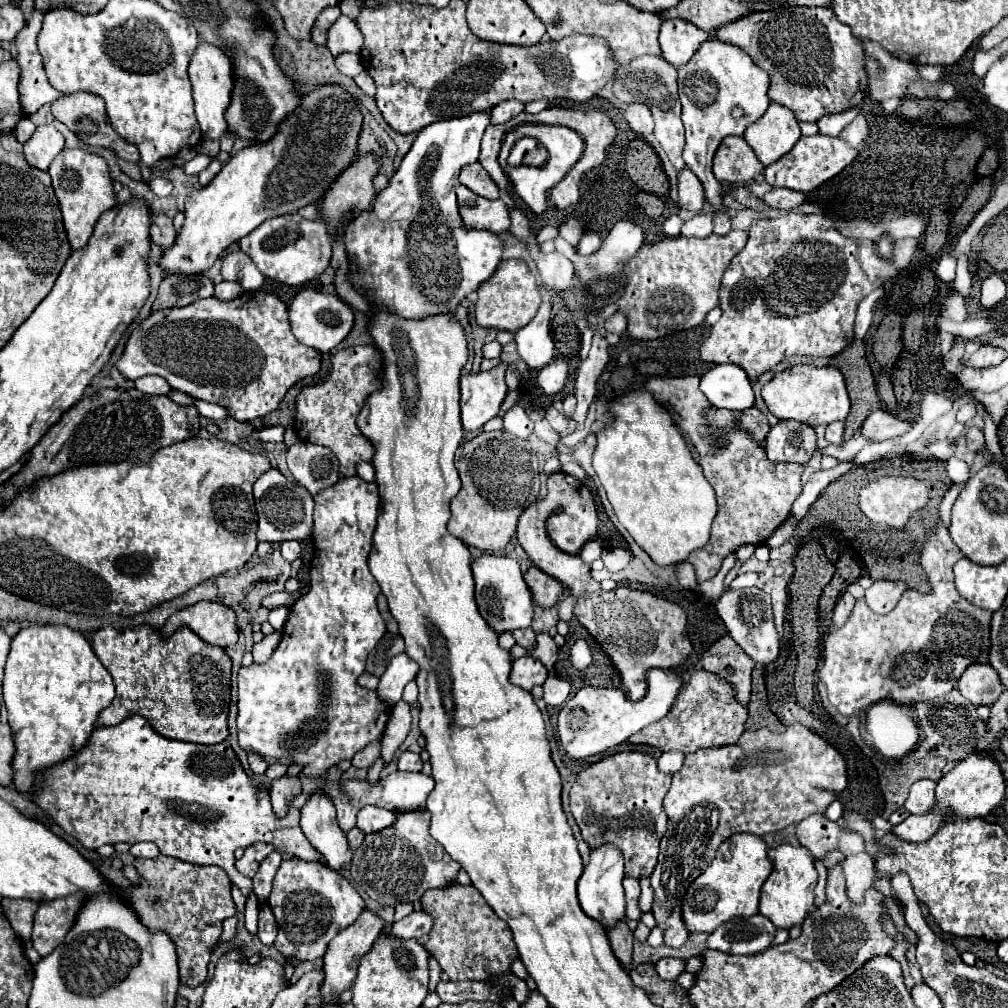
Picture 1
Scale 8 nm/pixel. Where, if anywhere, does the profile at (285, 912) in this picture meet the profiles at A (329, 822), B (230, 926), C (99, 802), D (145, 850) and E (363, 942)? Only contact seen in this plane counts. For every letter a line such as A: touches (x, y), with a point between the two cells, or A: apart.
A: touches (327, 866)
B: apart
C: touches (306, 860)
D: apart
E: touches (341, 930)

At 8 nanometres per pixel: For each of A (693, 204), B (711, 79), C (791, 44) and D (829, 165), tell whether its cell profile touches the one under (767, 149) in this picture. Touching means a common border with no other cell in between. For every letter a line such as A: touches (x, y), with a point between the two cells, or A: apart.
A: apart
B: touches (756, 119)
C: touches (787, 107)
D: touches (785, 154)

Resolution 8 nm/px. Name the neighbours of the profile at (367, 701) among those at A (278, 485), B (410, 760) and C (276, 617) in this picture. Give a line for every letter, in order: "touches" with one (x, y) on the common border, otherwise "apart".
A: touches (312, 516)
B: apart
C: touches (285, 620)

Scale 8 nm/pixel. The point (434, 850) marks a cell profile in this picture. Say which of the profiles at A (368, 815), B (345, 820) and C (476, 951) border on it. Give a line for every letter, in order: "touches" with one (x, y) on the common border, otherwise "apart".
A: touches (384, 827)
B: touches (410, 810)
C: touches (435, 888)

